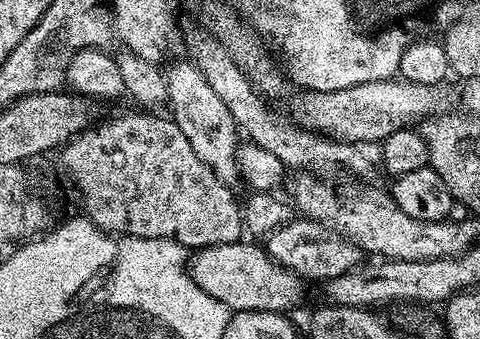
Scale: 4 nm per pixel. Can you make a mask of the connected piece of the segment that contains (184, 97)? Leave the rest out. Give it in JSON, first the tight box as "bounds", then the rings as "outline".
{"bounds":[164,60,239,186],"outline":[[[190,60],[177,61],[170,69],[164,70],[167,83],[168,112],[171,120],[187,135],[187,143],[191,143],[195,155],[211,167],[217,178],[225,185],[236,186],[239,181],[237,172],[237,146],[239,144],[239,130],[235,119],[231,119],[231,111],[227,111],[227,103],[215,95],[215,91],[203,79],[203,75]]]}

